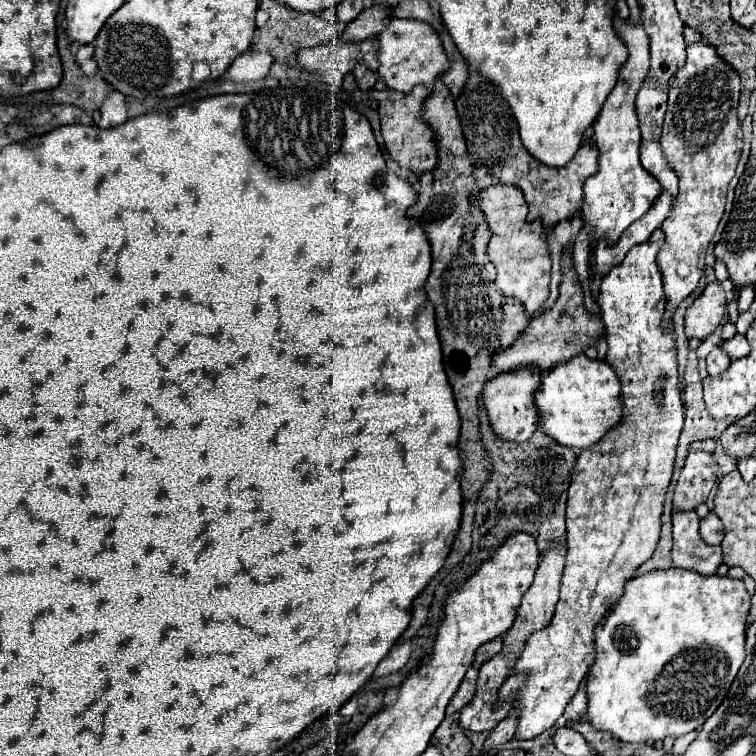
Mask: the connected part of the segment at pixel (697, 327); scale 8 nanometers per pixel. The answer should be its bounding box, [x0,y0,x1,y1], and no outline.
[686,282,726,338]

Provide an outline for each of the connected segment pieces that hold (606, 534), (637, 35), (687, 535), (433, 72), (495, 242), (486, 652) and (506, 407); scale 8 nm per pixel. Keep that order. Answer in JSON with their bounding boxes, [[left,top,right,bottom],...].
[[496,230,684,740],[582,18,660,242],[672,510,722,576],[378,18,450,92],[480,186,552,314],[472,638,502,668],[484,368,542,442]]

